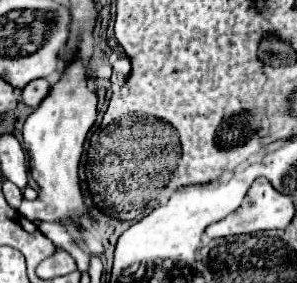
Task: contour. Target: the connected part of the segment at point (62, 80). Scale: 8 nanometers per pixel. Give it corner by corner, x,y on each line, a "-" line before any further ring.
75,54
71,62
61,70
59,80
51,84
45,100
35,108
23,124
23,142
29,161
29,172
39,184
39,196
25,200
19,206
21,216
27,220
59,220
67,228
81,222
85,216
85,204
79,190
79,158
83,152
83,140
91,130
97,116
97,92
87,84
87,68
81,54

